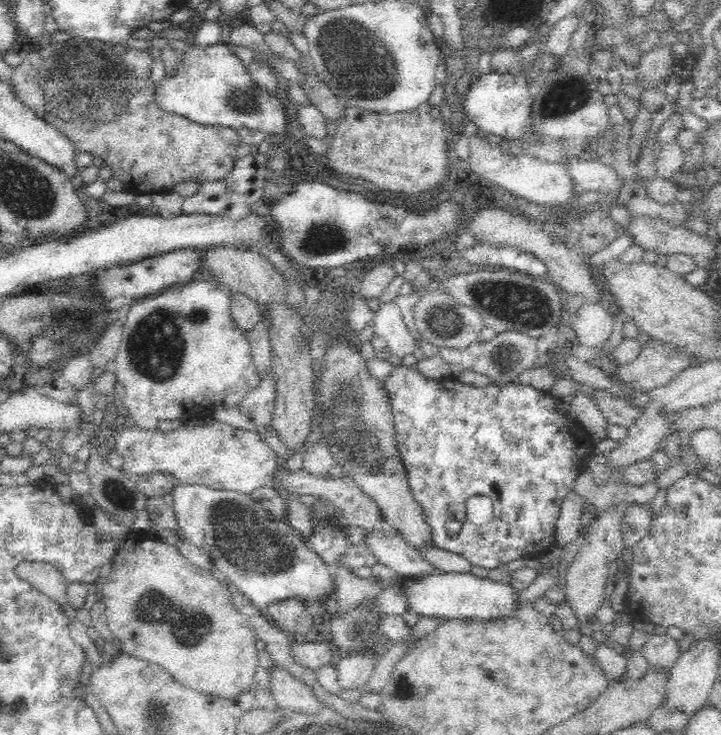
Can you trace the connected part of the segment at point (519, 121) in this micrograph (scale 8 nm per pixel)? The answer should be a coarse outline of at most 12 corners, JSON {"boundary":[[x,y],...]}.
{"boundary":[[474,74],[466,118],[489,136],[528,131],[530,78]]}

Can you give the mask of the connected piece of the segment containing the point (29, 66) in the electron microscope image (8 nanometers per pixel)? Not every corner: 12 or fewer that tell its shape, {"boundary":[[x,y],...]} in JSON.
{"boundary":[[122,50],[28,52],[14,98],[135,195],[224,178],[236,130],[162,112]]}

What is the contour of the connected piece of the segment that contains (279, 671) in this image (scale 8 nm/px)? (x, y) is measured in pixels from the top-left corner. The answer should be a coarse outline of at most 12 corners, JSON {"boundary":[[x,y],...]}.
{"boundary":[[278,665],[270,671],[271,694],[289,713],[322,703]]}

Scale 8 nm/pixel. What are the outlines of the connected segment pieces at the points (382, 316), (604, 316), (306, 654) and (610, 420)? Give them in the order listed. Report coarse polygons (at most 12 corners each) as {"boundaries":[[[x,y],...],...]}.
{"boundaries":[[[395,300],[375,302],[370,325],[387,354],[413,354]],[[584,302],[568,322],[575,342],[606,343],[615,318],[600,302]],[[294,642],[294,658],[311,671],[339,658],[332,643]],[[592,390],[607,424],[625,427],[641,416],[617,394]]]}

